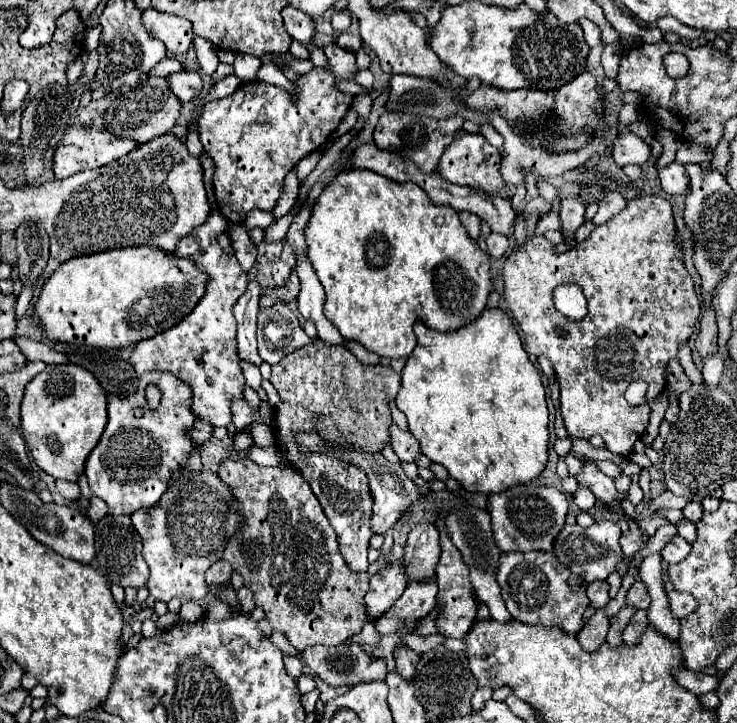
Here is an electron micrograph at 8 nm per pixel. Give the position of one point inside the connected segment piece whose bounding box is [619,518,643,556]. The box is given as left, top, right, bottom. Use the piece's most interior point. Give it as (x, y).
(631, 541)

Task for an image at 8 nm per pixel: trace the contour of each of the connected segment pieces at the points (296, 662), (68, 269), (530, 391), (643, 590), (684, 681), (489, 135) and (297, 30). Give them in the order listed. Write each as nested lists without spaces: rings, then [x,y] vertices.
[[[283,656],[283,660],[285,660],[285,670],[287,670],[287,674],[289,676],[293,676],[295,680],[297,680],[302,675],[302,664],[297,656]]]
[[[139,246],[119,248],[89,256],[69,258],[45,282],[39,300],[29,314],[31,322],[41,330],[49,344],[75,344],[89,348],[129,348],[139,340],[151,338],[187,316],[205,292],[207,276],[187,258],[173,258],[161,250]]]
[[[485,308],[475,322],[447,334],[431,330],[425,322],[415,324],[417,346],[401,374],[397,408],[407,416],[411,434],[421,444],[421,454],[449,470],[449,476],[469,492],[495,494],[509,486],[531,482],[547,464],[547,402],[537,368],[529,360],[517,328],[501,308]]]
[[[637,580],[637,582],[629,588],[629,592],[627,592],[627,604],[635,606],[635,608],[649,608],[651,598],[649,598],[649,594],[647,594],[647,586],[645,586],[643,580]]]
[[[687,668],[683,670],[677,670],[675,672],[675,678],[681,686],[685,686],[687,690],[695,692],[695,694],[707,694],[711,690],[717,690],[717,684],[719,684],[719,678],[717,676],[711,676],[711,674],[695,674]]]
[[[483,124],[481,126],[481,136],[485,136],[489,140],[489,144],[493,144],[499,152],[503,152],[503,138],[491,124]]]
[[[293,6],[283,8],[283,22],[285,22],[285,28],[291,38],[299,40],[301,44],[309,44],[313,40],[313,34],[315,34],[313,20],[307,14],[303,14],[301,10],[297,10]]]

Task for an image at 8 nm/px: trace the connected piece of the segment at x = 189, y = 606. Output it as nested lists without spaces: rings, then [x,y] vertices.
[[[183,602],[179,616],[183,622],[197,622],[203,618],[203,608],[197,602]]]

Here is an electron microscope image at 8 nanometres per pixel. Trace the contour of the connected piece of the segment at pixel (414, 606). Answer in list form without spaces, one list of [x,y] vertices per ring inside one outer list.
[[[435,578],[431,582],[415,582],[415,586],[407,586],[407,590],[403,592],[403,598],[399,598],[389,612],[385,612],[379,622],[377,622],[377,632],[381,636],[385,634],[395,634],[401,626],[401,622],[405,622],[411,630],[413,630],[413,622],[417,618],[423,618],[431,612],[431,608],[437,602],[437,586],[435,586]]]

